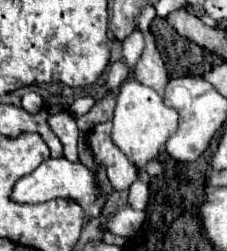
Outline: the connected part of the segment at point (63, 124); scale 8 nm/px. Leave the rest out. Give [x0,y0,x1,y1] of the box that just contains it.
[48,111,80,163]

